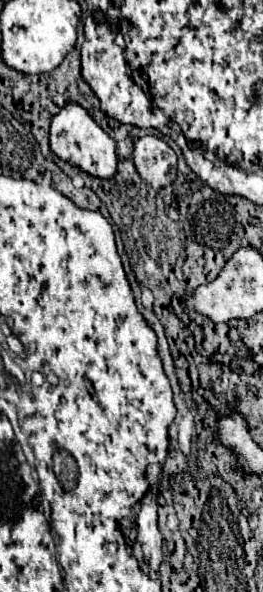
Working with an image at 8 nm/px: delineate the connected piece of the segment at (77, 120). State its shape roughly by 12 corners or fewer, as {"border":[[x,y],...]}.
{"border":[[78,103],[54,115],[50,149],[114,177],[114,139]]}

